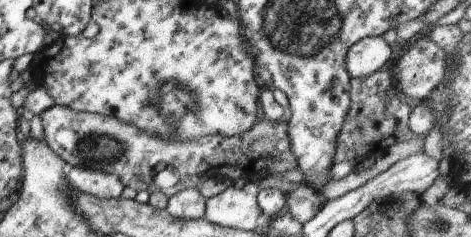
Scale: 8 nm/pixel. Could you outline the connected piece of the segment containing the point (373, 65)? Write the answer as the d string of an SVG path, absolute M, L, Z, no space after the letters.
M368 36L348 48L344 67L351 78L364 77L378 71L390 55L390 46L381 36Z

